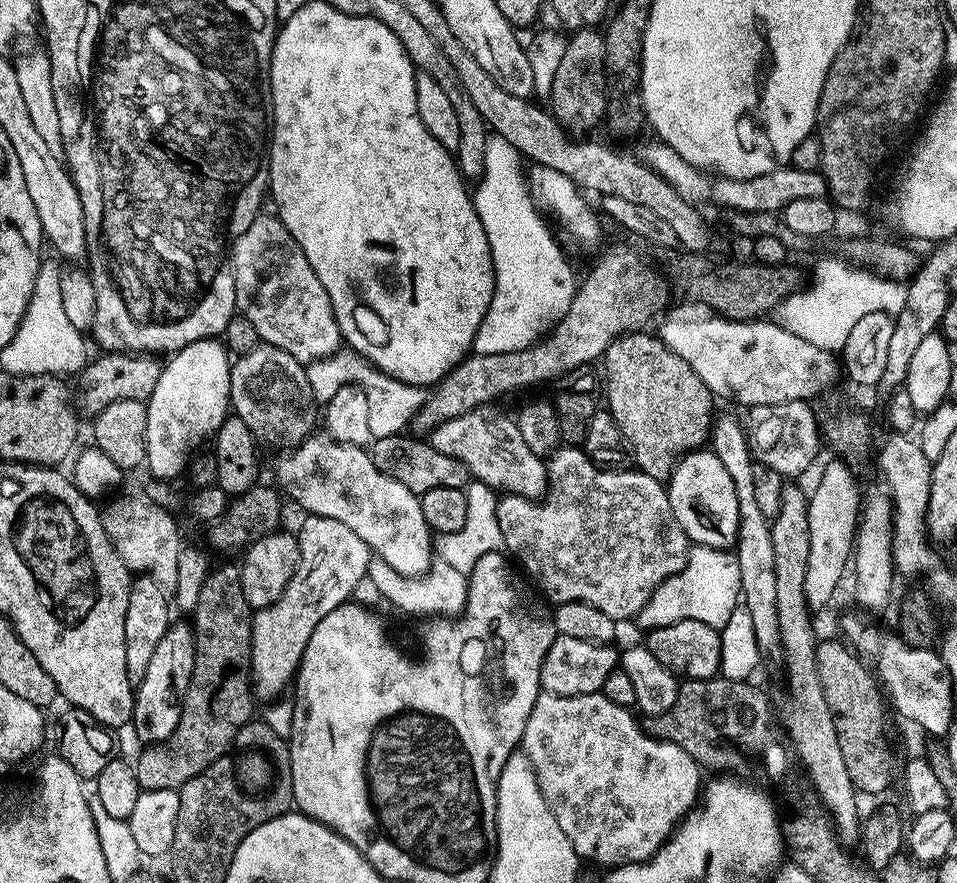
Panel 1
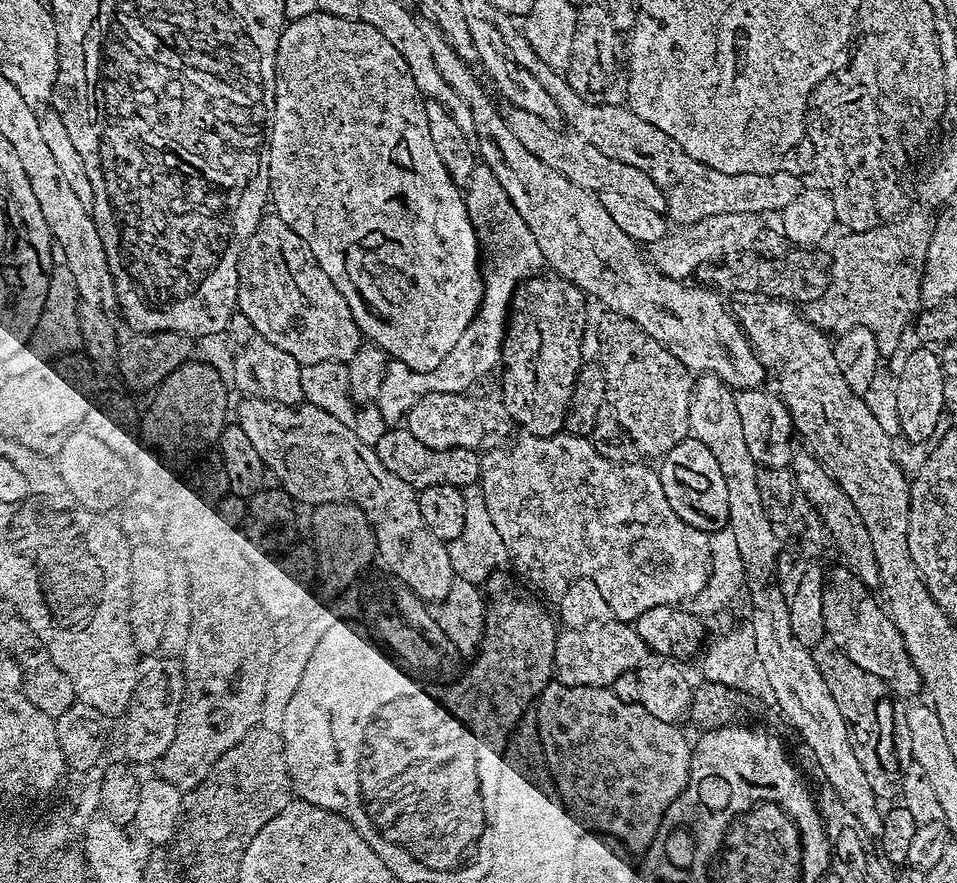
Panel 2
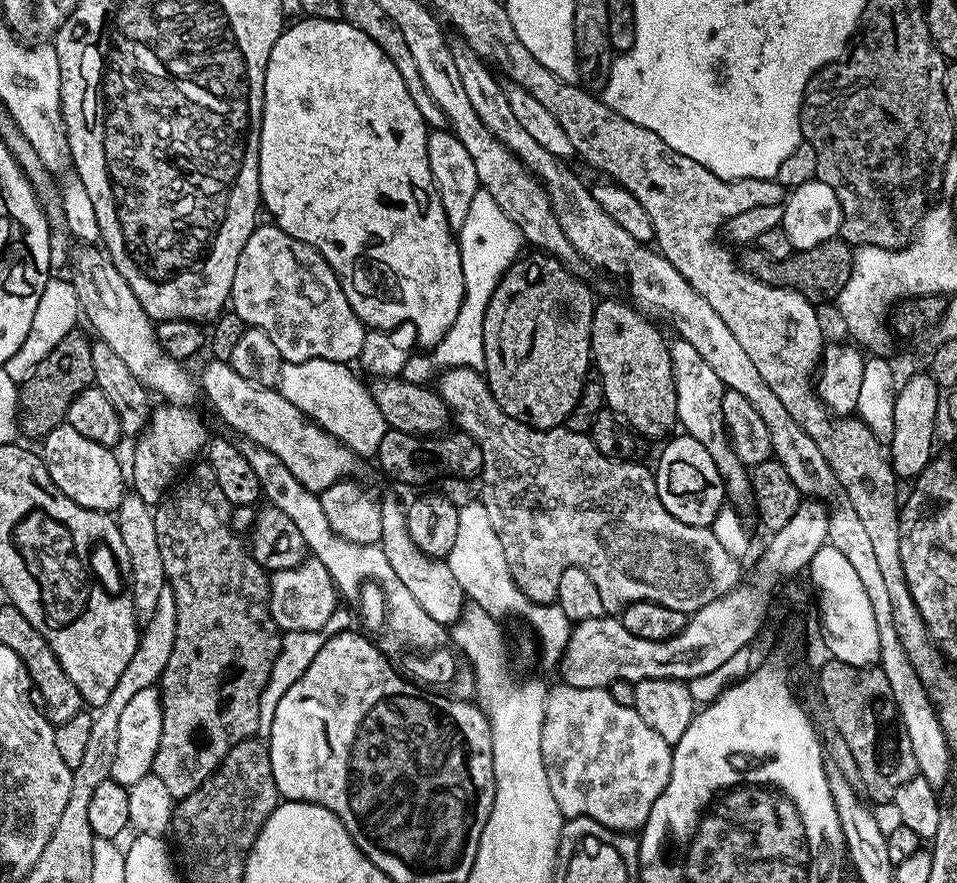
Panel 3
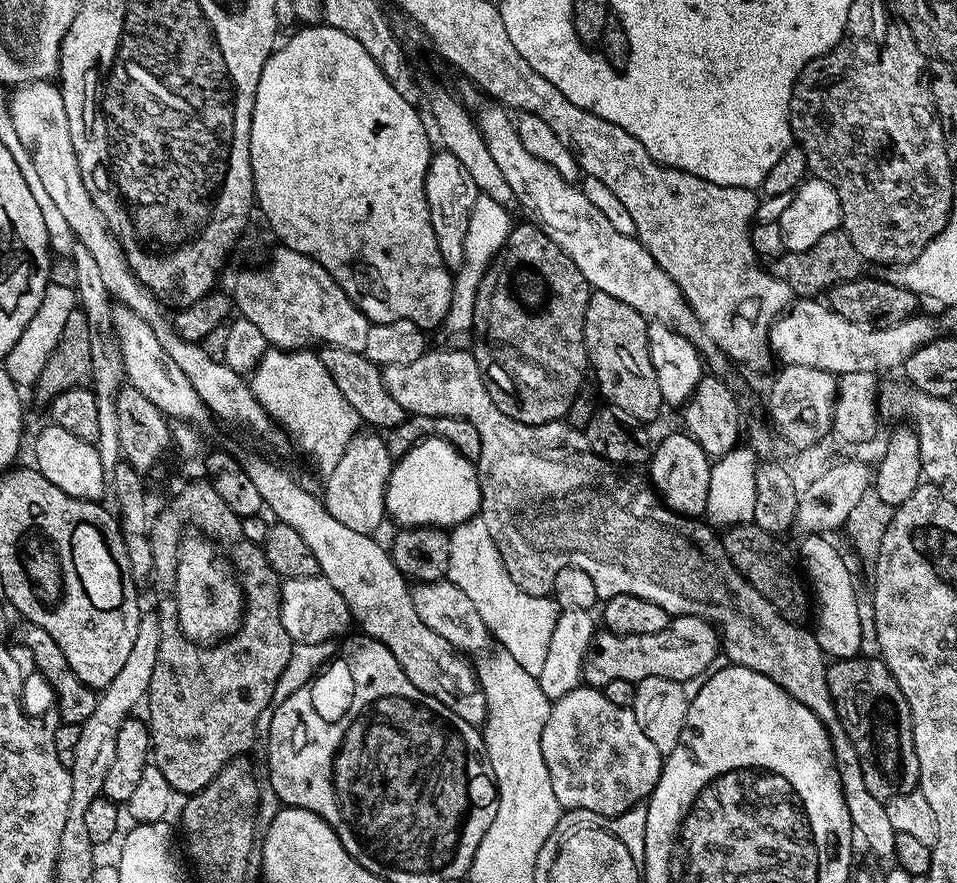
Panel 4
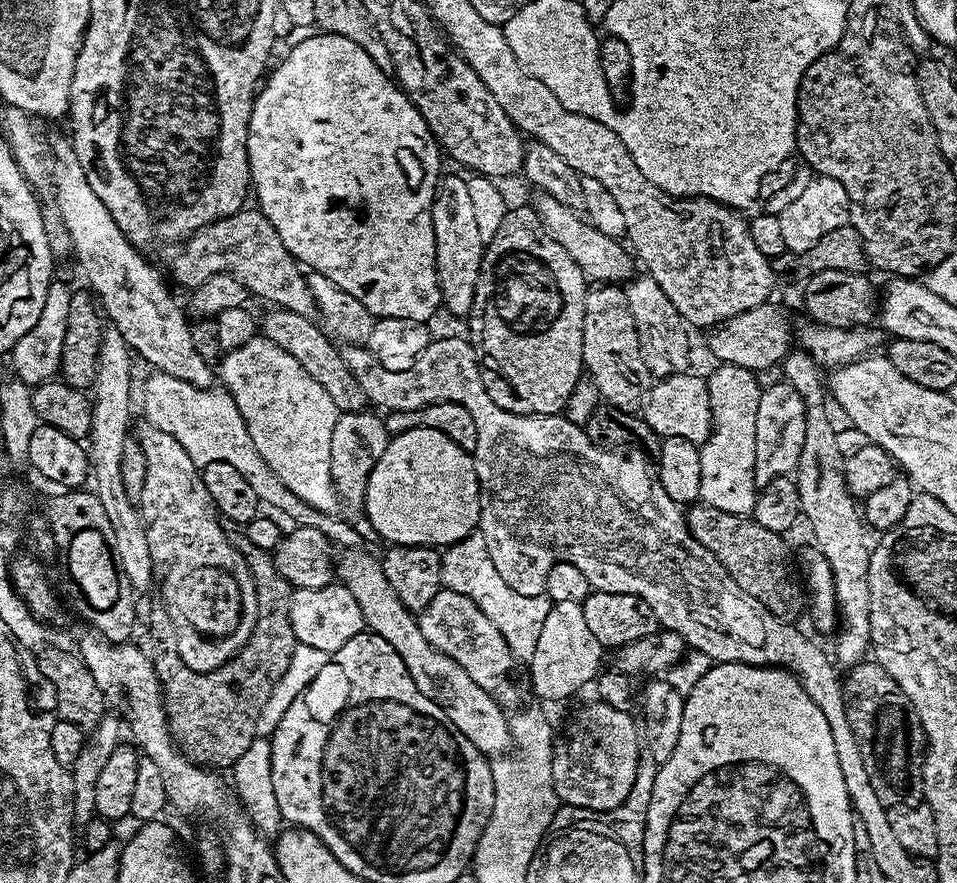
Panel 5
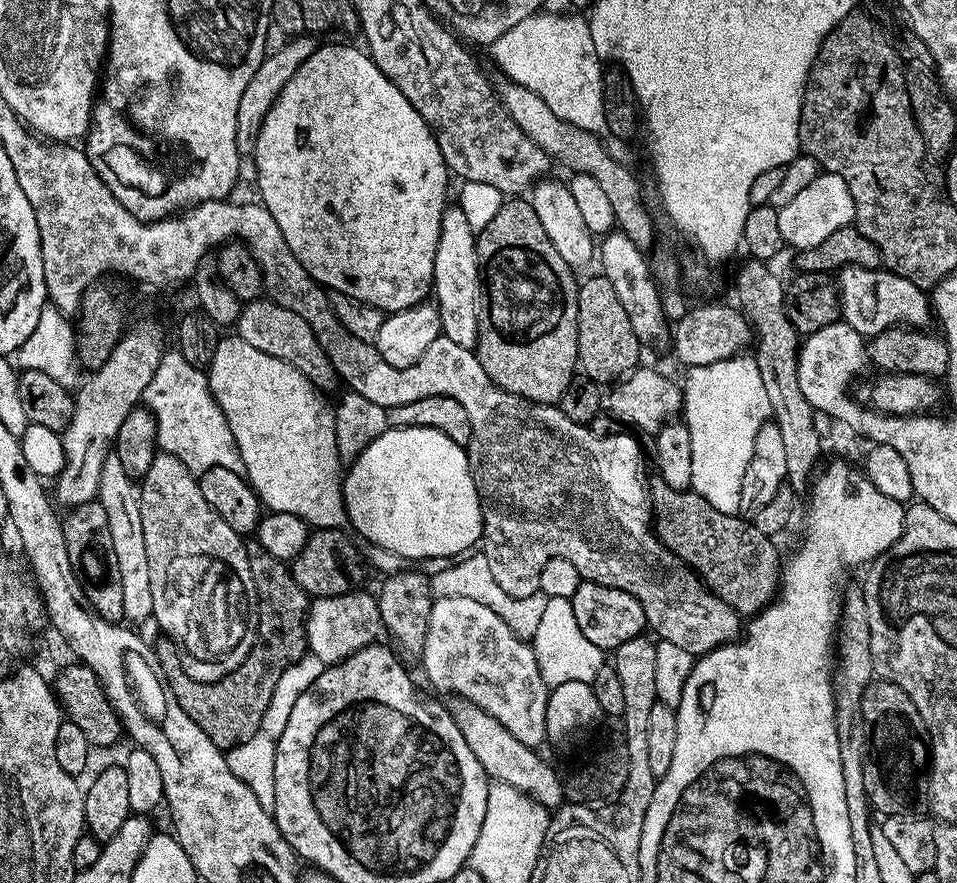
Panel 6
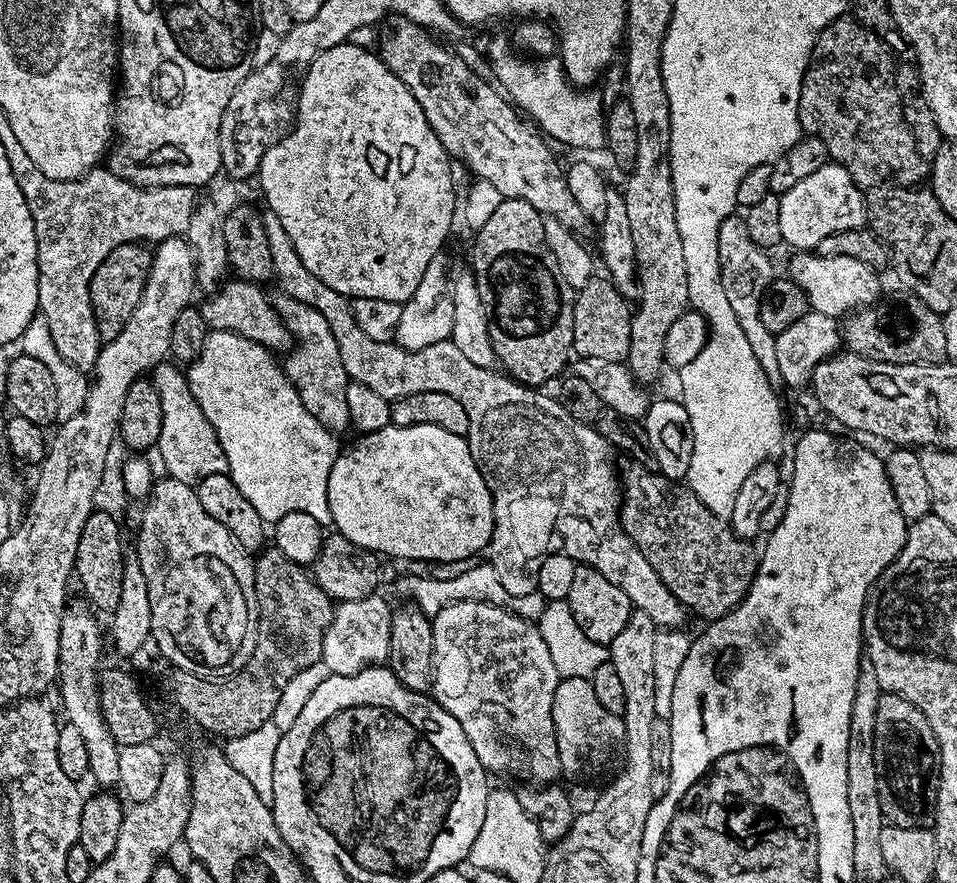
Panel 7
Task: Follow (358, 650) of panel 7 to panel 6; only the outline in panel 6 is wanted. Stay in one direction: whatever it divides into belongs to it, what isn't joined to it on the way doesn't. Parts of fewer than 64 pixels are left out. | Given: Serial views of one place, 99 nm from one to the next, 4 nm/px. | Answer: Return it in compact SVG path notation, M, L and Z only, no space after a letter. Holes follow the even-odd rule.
M353 590L341 596L317 596L309 603L304 625L308 635L308 652L331 666L353 656L367 644L377 643L381 635L380 611L376 596L365 590Z

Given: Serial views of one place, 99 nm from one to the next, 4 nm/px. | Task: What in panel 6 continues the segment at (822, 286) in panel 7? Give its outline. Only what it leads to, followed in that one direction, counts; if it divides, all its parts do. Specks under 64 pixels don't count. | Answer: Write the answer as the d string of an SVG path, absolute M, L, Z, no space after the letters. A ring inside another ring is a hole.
M881 266L879 268L842 268L838 273L838 291L840 293L840 315L842 317L843 323L850 325L854 330L858 330L858 334L862 334L865 338L871 338L882 334L887 330L887 328L898 328L906 327L913 330L924 330L929 326L928 323L933 323L934 320L934 309L932 307L932 302L929 293L923 288L914 286L914 282L910 282L910 278L902 278L898 274L888 271L887 268Z

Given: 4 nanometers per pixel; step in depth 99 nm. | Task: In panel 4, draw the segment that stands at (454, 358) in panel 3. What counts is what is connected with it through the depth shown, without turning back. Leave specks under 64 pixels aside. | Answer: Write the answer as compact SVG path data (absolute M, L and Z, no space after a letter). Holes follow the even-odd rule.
M483 194L477 195L472 202L472 213L468 215L468 229L464 243L464 263L455 273L452 285L452 307L448 309L446 317L446 324L449 324L456 332L467 333L472 327L478 286L482 282L489 264L496 259L514 227L514 220L508 217L508 211L509 209L505 205L499 204L494 198Z

